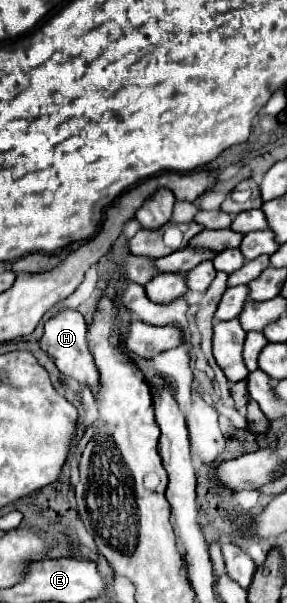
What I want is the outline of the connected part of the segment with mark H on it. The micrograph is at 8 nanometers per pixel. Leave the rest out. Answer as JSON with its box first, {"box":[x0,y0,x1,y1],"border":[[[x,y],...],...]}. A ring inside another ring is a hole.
{"box":[39,309,101,393],"border":[[[69,309],[69,311],[63,311],[63,313],[51,317],[45,323],[45,333],[43,333],[39,343],[41,343],[41,349],[49,357],[55,359],[55,365],[63,375],[67,375],[67,377],[79,381],[81,385],[89,387],[93,393],[99,391],[99,385],[101,385],[99,383],[99,371],[97,371],[93,355],[91,355],[91,351],[87,347],[87,325],[85,325],[85,319],[83,319],[83,315],[79,311]]]}

